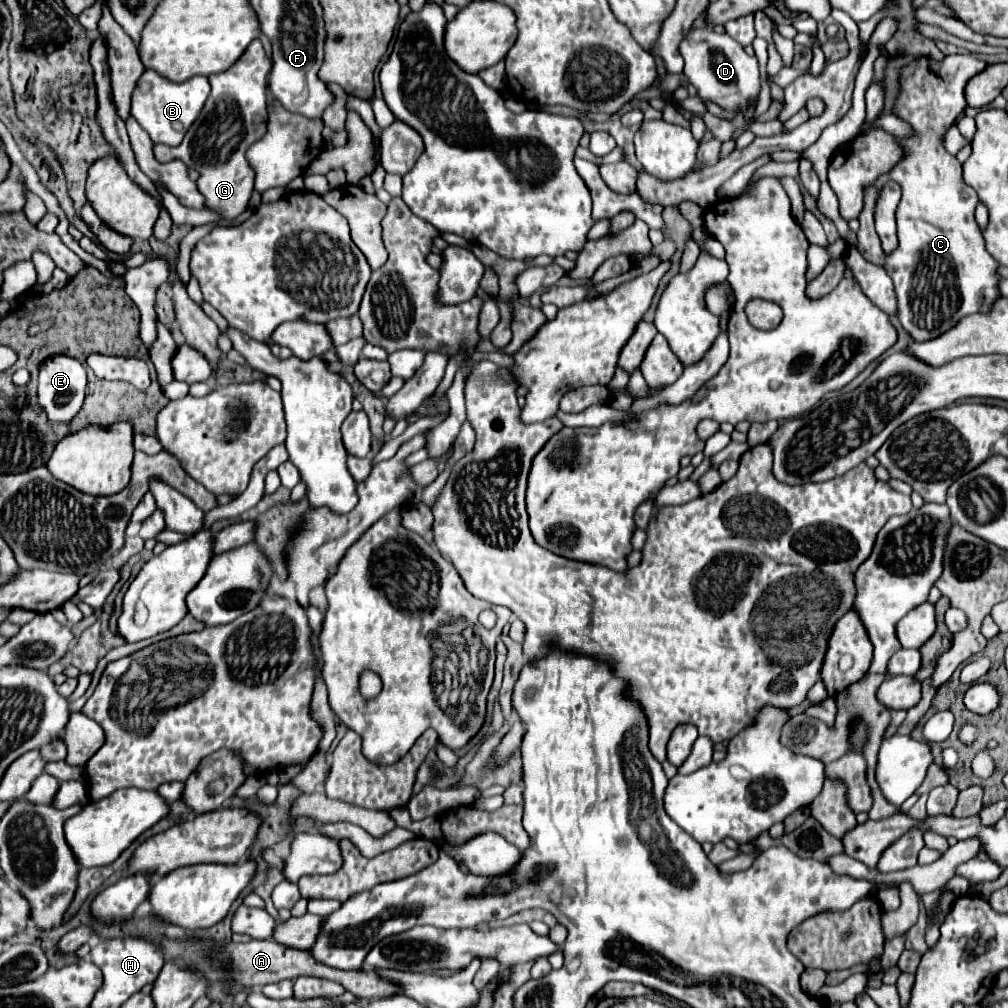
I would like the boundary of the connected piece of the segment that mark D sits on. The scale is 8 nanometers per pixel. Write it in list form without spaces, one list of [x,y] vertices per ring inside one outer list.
[[[702,26],[690,30],[688,36],[680,44],[680,52],[684,56],[684,74],[688,82],[698,90],[698,96],[704,100],[712,100],[726,112],[740,112],[758,102],[762,80],[756,56],[748,56],[744,48],[734,42],[728,34],[716,34],[712,26]]]

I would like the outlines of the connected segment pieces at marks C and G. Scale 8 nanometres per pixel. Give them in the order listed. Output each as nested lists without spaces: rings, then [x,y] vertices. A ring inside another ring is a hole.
[[[952,54],[952,56],[946,56],[944,60],[932,60],[932,58],[922,56],[922,58],[916,58],[916,60],[912,60],[912,62],[908,62],[906,66],[900,68],[900,78],[898,78],[898,82],[900,82],[900,94],[898,94],[898,98],[896,98],[896,102],[894,102],[892,114],[898,116],[900,120],[904,120],[904,122],[912,128],[912,134],[910,134],[910,136],[904,136],[904,138],[896,138],[896,142],[902,144],[902,152],[904,152],[902,160],[900,160],[890,172],[880,174],[880,178],[876,178],[876,182],[870,184],[870,186],[866,186],[866,190],[864,190],[864,210],[862,210],[860,216],[858,216],[858,220],[860,220],[860,230],[858,230],[858,250],[860,250],[860,254],[864,256],[864,260],[882,266],[882,268],[888,272],[888,276],[892,278],[892,282],[894,282],[894,290],[896,290],[896,298],[898,298],[898,320],[900,320],[902,328],[912,336],[914,342],[926,342],[926,340],[936,338],[938,334],[942,334],[942,332],[950,330],[952,326],[956,326],[956,322],[958,322],[962,316],[968,316],[968,314],[974,314],[974,312],[988,312],[990,306],[992,306],[992,302],[1000,296],[1000,294],[998,294],[998,280],[1000,280],[1000,278],[998,278],[998,274],[996,274],[998,264],[996,264],[996,260],[988,254],[988,250],[984,248],[982,232],[980,232],[980,228],[978,228],[978,224],[976,224],[976,220],[974,220],[974,210],[976,210],[976,206],[978,206],[978,194],[974,192],[972,186],[968,186],[968,184],[964,182],[964,178],[962,178],[962,164],[956,160],[956,156],[948,154],[946,148],[944,148],[944,136],[946,136],[948,128],[956,122],[956,118],[958,118],[958,116],[964,112],[964,108],[966,108],[964,86],[966,86],[966,82],[968,82],[968,78],[972,78],[972,76],[978,74],[978,72],[982,72],[984,68],[986,68],[986,62],[980,60],[978,56],[972,56],[972,54]],[[888,180],[898,182],[900,188],[902,188],[902,206],[900,206],[900,210],[896,210],[896,218],[898,218],[898,248],[896,248],[894,252],[890,252],[890,254],[886,254],[886,252],[882,250],[880,238],[876,238],[873,215],[874,204],[876,204],[876,198],[878,198],[878,190],[880,190],[880,186],[884,186]]]
[[[252,40],[244,54],[228,70],[210,76],[210,98],[202,108],[196,122],[186,132],[180,146],[170,148],[164,144],[154,146],[158,162],[182,160],[186,166],[200,170],[198,190],[204,196],[208,210],[222,216],[222,220],[238,218],[254,190],[254,170],[246,162],[246,150],[262,136],[262,130],[254,130],[254,116],[268,116],[266,110],[266,76],[270,72],[270,60],[260,40]]]

